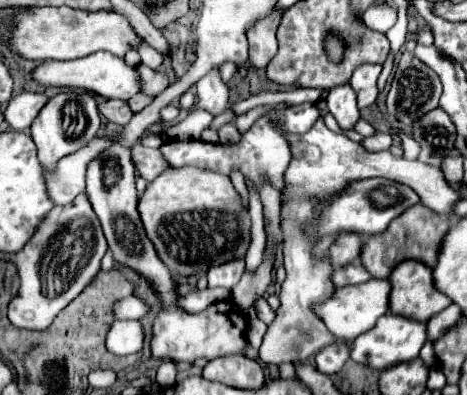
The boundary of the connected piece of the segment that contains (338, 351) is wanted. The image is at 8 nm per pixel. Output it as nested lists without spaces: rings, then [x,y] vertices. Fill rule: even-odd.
[[[345,343],[343,345],[331,345],[331,347],[323,349],[321,353],[317,353],[315,365],[321,373],[333,375],[345,365],[347,359],[349,359],[349,347]]]

